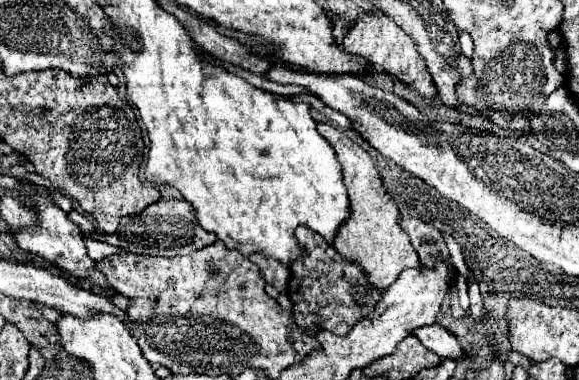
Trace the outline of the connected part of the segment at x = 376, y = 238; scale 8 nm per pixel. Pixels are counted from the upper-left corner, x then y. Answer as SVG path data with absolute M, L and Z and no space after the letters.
M317 123L317 131L329 141L329 145L335 149L337 159L343 167L343 183L347 187L349 195L349 219L341 223L337 229L333 247L347 259L353 259L359 263L365 271L369 281L379 287L387 289L403 269L407 267L421 267L419 257L409 241L409 235L399 227L399 211L395 201L389 197L381 175L377 173L369 153L361 149L355 141L351 141L345 133L339 129L327 125L327 123Z

